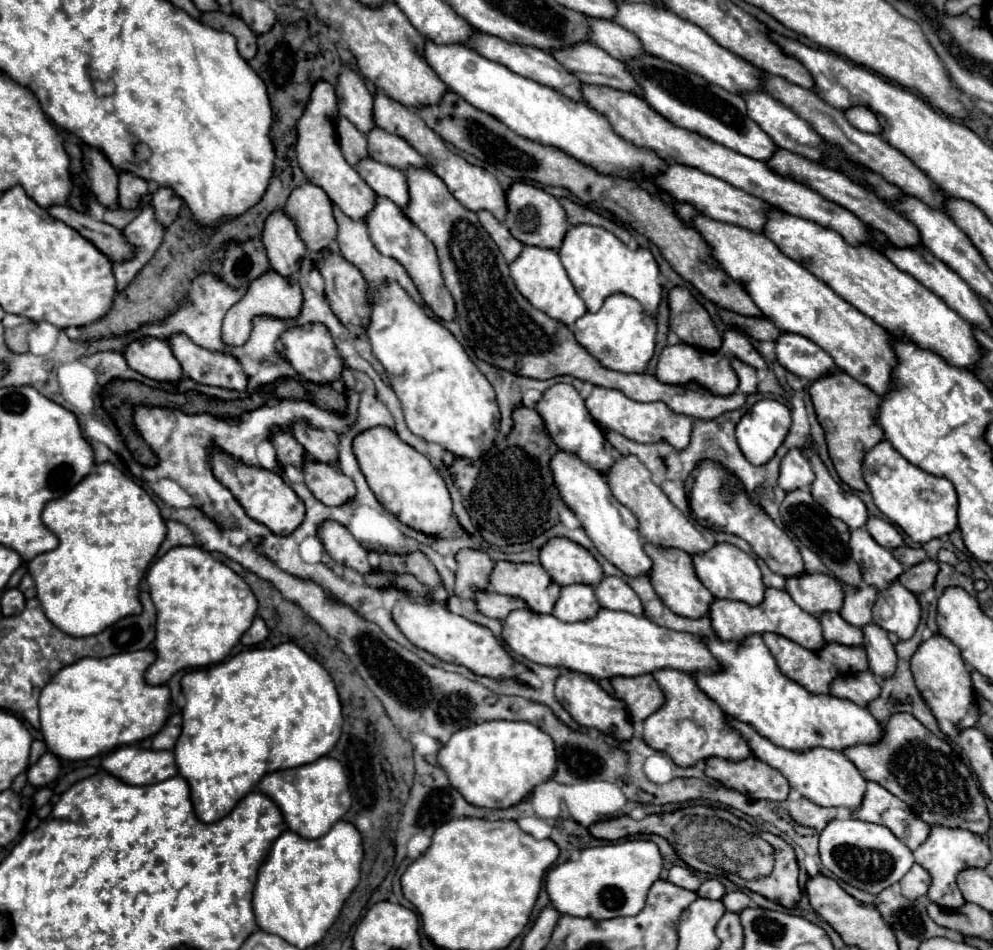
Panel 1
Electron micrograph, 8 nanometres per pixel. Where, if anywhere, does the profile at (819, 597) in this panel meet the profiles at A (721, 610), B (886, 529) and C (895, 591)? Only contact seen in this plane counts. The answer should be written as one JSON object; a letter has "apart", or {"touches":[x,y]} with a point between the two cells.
{"A":{"touches":[799,605]},"B":"apart","C":"apart"}

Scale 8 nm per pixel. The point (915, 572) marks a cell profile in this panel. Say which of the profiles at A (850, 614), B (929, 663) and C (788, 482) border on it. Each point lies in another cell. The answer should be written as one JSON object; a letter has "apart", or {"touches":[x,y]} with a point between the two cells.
{"A":"apart","B":"apart","C":"apart"}

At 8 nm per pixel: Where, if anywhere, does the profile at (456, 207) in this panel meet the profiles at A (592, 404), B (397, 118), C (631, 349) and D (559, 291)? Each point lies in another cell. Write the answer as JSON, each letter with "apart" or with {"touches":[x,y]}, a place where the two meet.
{"A":{"touches":[644,401]},"B":{"touches":[449,189]},"C":{"touches":[599,359]},"D":{"touches":[530,301]}}

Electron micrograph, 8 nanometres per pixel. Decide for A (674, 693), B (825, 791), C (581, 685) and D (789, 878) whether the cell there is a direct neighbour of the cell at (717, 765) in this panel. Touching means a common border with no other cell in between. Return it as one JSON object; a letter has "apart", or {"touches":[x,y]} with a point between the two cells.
{"A":{"touches":[727,759]},"B":{"touches":[773,767]},"C":"apart","D":"apart"}

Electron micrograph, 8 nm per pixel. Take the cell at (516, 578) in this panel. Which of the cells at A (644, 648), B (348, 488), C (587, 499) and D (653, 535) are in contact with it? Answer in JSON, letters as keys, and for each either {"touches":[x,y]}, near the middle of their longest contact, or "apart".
{"A":{"touches":[538,612]},"B":"apart","C":"apart","D":"apart"}

